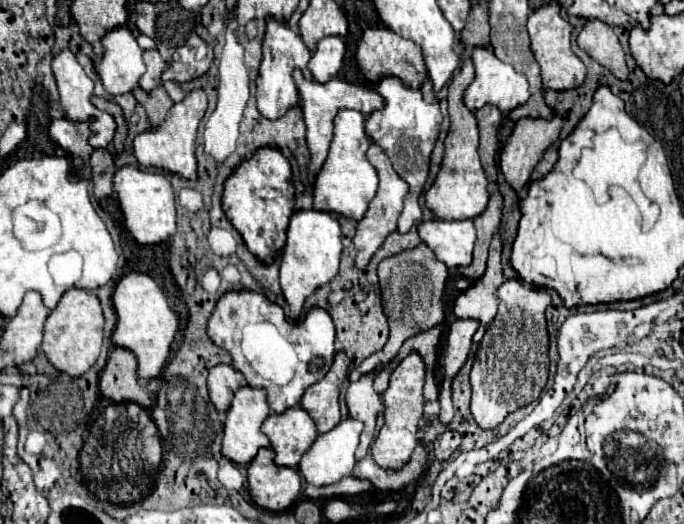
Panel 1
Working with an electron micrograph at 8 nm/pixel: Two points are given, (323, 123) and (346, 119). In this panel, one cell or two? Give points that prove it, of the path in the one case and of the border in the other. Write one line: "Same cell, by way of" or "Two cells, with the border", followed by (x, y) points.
Two cells, with the border (313, 176), (319, 173), (321, 166), (323, 166), (327, 159), (333, 137), (333, 120), (337, 112), (345, 108), (357, 109), (366, 117)

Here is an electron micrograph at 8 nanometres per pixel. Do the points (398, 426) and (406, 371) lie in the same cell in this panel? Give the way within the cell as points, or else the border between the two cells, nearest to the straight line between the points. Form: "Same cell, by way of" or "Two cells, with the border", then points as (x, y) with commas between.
Same cell, by way of (413, 398)

